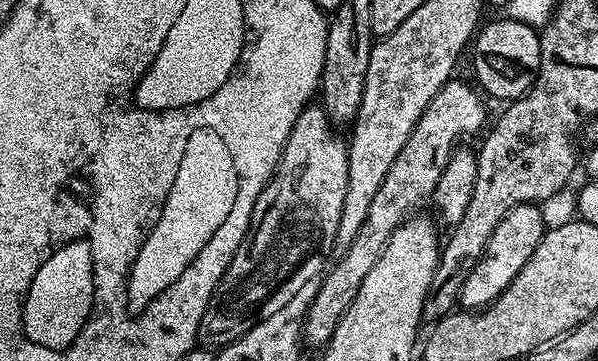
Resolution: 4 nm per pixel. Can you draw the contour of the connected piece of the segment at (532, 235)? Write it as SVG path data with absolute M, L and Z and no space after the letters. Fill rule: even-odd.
M521 204L508 210L508 214L500 218L500 226L492 230L492 238L488 238L488 246L480 262L476 262L472 274L468 274L468 282L464 282L460 301L463 309L487 308L497 296L504 294L504 290L508 290L512 278L516 278L516 274L524 270L524 262L532 258L532 250L536 250L540 238L546 233L548 227L548 221L542 217L542 210L537 204Z

